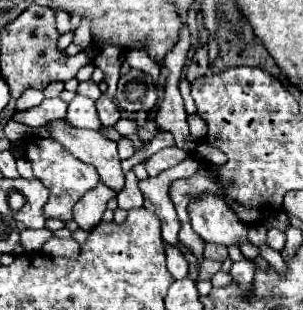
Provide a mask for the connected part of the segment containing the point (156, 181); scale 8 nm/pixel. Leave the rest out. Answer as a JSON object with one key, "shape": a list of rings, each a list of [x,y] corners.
{"shape":[[[187,156],[181,164],[161,172],[159,176],[139,182],[139,188],[141,188],[143,196],[145,196],[145,208],[151,210],[153,214],[157,214],[159,220],[161,220],[165,244],[175,246],[175,248],[181,250],[181,254],[189,262],[189,278],[195,280],[195,282],[197,282],[197,276],[199,276],[199,258],[177,236],[181,224],[179,224],[177,212],[175,212],[175,206],[173,206],[173,202],[169,198],[169,184],[179,180],[179,178],[193,176],[197,172],[197,168],[199,168],[199,162],[193,156]]]}

